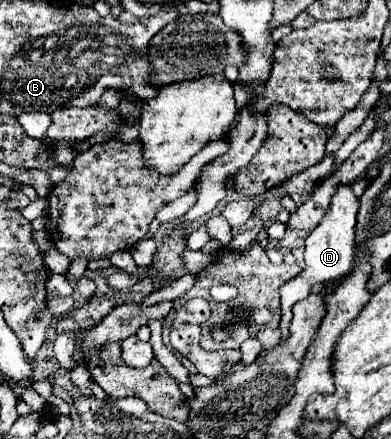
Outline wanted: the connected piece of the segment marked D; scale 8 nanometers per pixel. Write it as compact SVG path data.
M340 184L330 200L330 206L322 218L322 222L312 228L308 232L306 238L306 252L304 252L304 260L306 260L306 268L288 284L284 284L280 288L280 302L282 302L282 318L280 318L280 330L282 330L282 340L286 340L290 336L288 326L292 320L292 306L298 300L304 300L310 294L310 288L314 284L324 284L324 282L334 282L344 278L352 268L352 256L354 256L354 226L356 226L356 214L358 214L358 198L352 192L350 184Z

